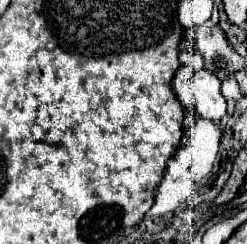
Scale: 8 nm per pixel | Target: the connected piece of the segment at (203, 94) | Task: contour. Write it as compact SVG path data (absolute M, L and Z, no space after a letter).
M206 69L194 73L190 79L190 87L194 95L194 115L210 121L218 121L226 115L226 99L220 93L220 79L214 77L214 73Z

